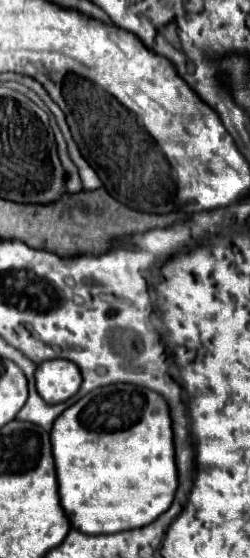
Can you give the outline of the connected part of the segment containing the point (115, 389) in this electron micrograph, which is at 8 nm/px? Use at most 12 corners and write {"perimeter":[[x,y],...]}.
{"perimeter":[[132,384],[56,418],[72,528],[148,526],[178,488],[170,406]]}

